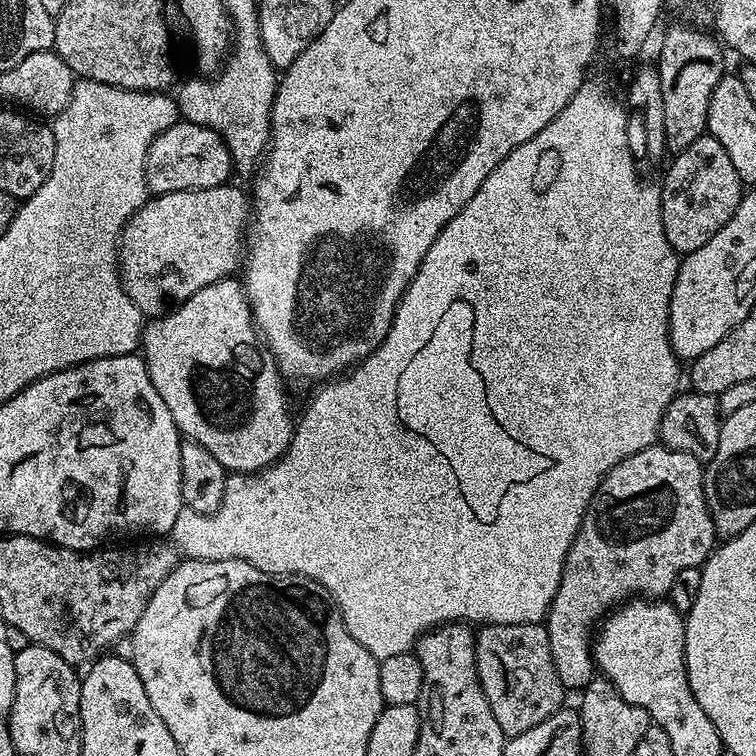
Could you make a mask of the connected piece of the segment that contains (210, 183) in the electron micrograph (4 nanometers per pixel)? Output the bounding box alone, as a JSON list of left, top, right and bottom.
[144,119,234,194]

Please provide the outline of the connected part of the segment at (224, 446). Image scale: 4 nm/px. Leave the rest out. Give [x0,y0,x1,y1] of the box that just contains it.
[142,278,294,472]

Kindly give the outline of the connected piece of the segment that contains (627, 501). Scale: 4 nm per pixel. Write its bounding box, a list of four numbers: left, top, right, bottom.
[546,446,717,690]

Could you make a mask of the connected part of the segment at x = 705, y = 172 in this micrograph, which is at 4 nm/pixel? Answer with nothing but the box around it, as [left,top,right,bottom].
[659,136,742,254]

